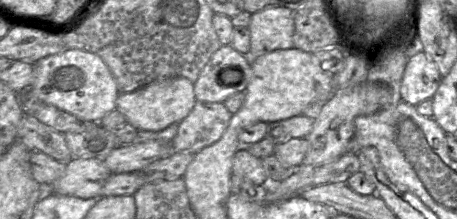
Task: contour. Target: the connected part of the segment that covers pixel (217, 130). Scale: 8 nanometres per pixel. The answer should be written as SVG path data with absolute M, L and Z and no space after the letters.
M197 101L191 112L178 124L178 132L171 145L174 152L198 153L218 141L231 120L232 114L223 102Z

